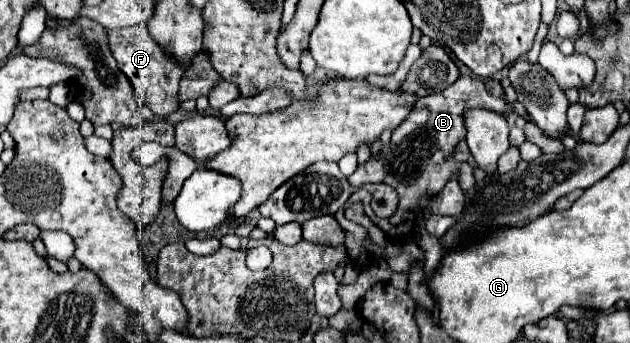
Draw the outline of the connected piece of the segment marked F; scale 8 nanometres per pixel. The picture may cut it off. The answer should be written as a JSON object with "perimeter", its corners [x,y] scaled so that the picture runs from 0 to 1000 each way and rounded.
{"perimeter":[[[205,76],[189,87],[173,87],[176,152],[189,187],[189,204],[208,233],[214,257],[214,286],[224,303],[233,303],[249,338],[268,338],[284,321],[284,233],[287,198],[278,175],[265,169],[252,128],[237,105],[233,76]]]}

